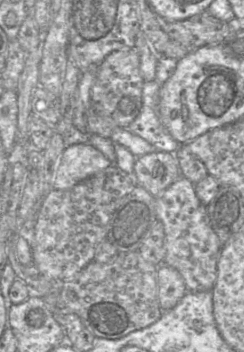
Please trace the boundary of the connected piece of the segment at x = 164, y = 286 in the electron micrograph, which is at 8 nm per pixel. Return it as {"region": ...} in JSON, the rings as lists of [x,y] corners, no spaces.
{"region":[[[157,265],[158,299],[163,312],[178,304],[188,292],[181,274],[174,268]]]}

